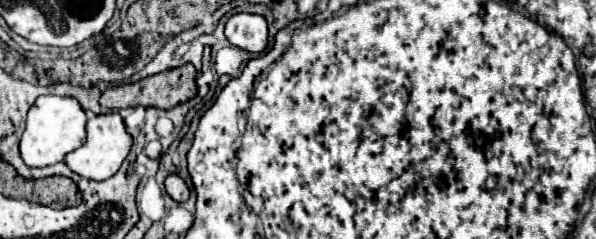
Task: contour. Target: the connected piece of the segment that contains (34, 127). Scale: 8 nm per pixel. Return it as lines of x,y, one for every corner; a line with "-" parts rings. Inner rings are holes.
45,95
39,97
33,107
29,109
27,115
27,129
21,137
21,157
29,167
47,167
47,165
55,165
59,161
65,159
67,153
79,149
83,143
87,141
87,115
83,111
83,107
79,105
79,101
75,97
59,97
59,95

